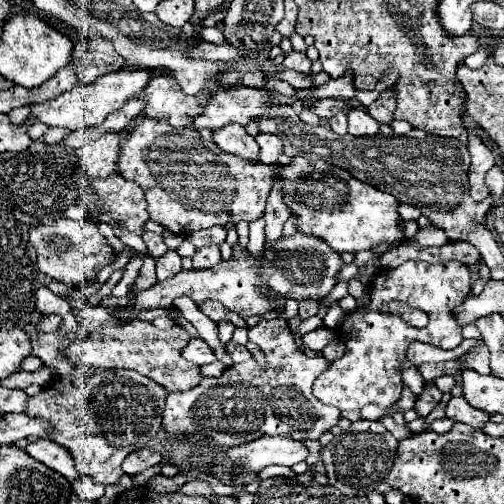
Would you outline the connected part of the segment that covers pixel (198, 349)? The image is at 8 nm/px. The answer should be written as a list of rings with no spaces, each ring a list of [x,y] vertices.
[[[200,337],[190,339],[190,343],[186,345],[186,349],[182,349],[182,357],[186,357],[186,361],[192,361],[194,365],[206,365],[206,363],[216,361],[214,351]]]

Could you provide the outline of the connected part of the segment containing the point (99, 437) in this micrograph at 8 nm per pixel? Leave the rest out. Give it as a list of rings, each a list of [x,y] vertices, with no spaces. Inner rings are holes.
[[[74,317],[64,319],[64,331],[54,331],[54,333],[40,333],[38,339],[34,341],[34,355],[40,358],[45,366],[54,367],[58,371],[58,379],[50,385],[50,397],[44,393],[44,389],[28,399],[28,409],[26,413],[36,419],[44,419],[50,423],[50,441],[62,445],[68,449],[68,453],[74,457],[78,473],[84,477],[90,477],[92,481],[100,485],[116,485],[118,479],[124,475],[122,471],[122,461],[128,453],[146,447],[148,441],[156,437],[160,431],[162,423],[162,413],[166,405],[166,389],[158,385],[156,381],[150,381],[148,377],[142,377],[136,371],[126,371],[126,369],[116,369],[114,373],[106,369],[96,369],[96,367],[82,367],[78,369],[74,363],[68,359],[62,359],[58,355],[58,339],[66,333],[70,333],[76,325]]]

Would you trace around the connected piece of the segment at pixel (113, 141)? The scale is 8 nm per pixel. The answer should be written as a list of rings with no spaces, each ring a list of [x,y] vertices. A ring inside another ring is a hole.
[[[106,133],[92,147],[82,149],[78,155],[84,163],[88,177],[106,179],[108,175],[118,175],[118,153],[120,153],[120,133]]]

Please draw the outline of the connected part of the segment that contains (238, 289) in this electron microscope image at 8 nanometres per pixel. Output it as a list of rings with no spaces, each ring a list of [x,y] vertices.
[[[296,233],[292,237],[282,237],[272,249],[264,253],[262,259],[254,259],[246,249],[240,249],[240,245],[234,247],[234,255],[230,261],[220,261],[214,269],[204,271],[180,271],[172,279],[160,281],[152,285],[146,291],[136,293],[130,297],[130,303],[124,313],[118,313],[118,321],[130,321],[136,319],[136,313],[148,311],[148,309],[168,309],[170,303],[180,297],[188,295],[196,303],[204,299],[216,299],[224,303],[230,311],[238,313],[240,317],[252,317],[262,315],[272,309],[272,299],[264,297],[260,293],[260,285],[266,283],[270,289],[274,289],[284,299],[296,299],[296,301],[320,301],[324,295],[330,293],[330,289],[336,285],[336,279],[332,275],[326,275],[326,263],[322,261],[322,249],[330,249],[324,241],[312,235]]]

